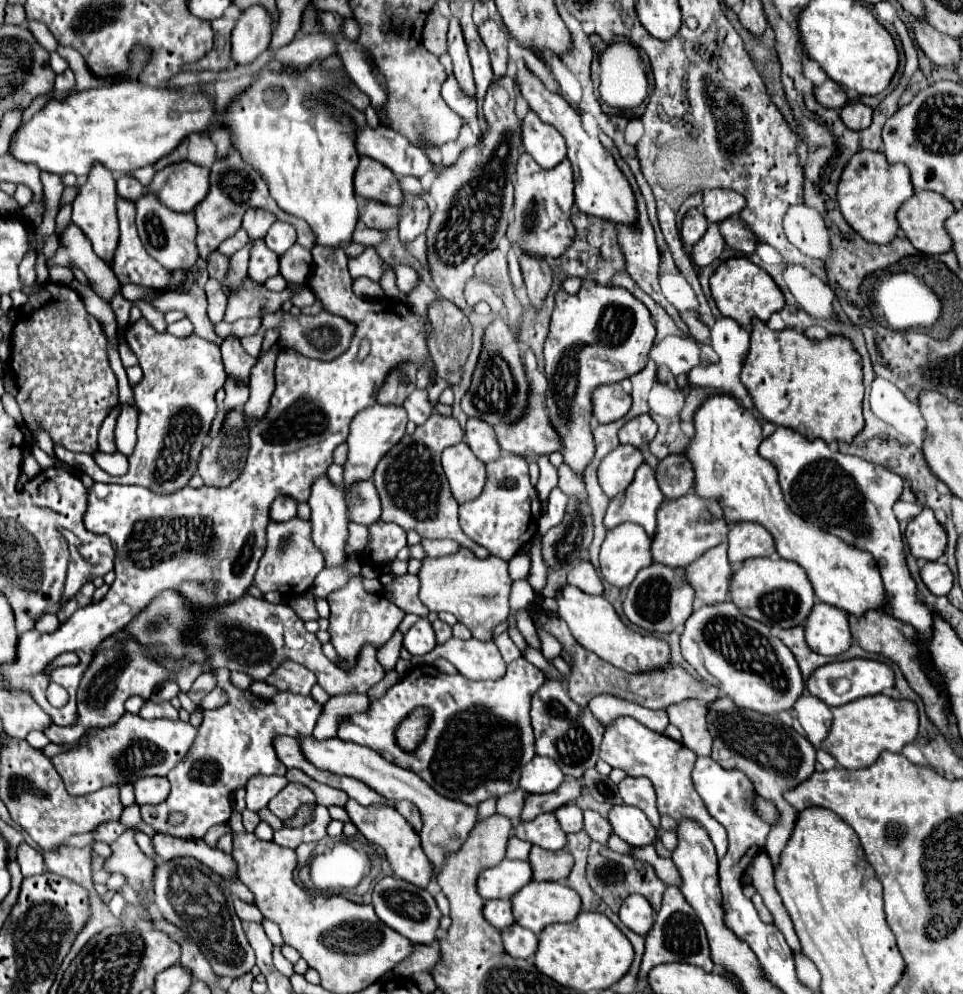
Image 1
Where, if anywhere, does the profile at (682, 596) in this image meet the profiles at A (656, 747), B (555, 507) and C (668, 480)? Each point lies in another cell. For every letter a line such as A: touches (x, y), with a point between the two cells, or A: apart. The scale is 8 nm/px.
A: apart
B: apart
C: apart

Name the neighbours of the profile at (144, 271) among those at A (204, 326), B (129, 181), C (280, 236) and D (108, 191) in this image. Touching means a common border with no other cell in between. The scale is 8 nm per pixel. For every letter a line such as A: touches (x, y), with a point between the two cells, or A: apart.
A: touches (162, 293)
B: touches (126, 197)
C: apart
D: touches (117, 229)

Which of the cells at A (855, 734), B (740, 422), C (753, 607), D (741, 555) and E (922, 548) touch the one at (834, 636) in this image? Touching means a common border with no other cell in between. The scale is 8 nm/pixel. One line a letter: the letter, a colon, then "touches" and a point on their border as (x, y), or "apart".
A: apart
B: touches (834, 606)
C: touches (809, 614)
D: apart
E: apart

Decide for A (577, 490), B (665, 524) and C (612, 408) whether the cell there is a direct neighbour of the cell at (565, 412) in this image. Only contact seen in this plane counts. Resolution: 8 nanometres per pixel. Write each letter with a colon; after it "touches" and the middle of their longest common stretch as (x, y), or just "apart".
A: touches (572, 471)
B: apart
C: touches (593, 394)

